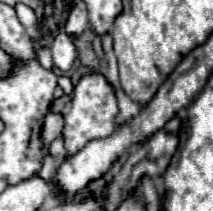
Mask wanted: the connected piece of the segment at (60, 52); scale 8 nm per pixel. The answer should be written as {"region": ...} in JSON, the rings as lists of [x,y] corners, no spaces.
{"region":[[[60,32],[54,42],[52,42],[52,60],[54,64],[62,70],[62,72],[68,72],[70,66],[74,64],[78,52],[74,48],[74,42],[72,38],[66,34],[66,32]]]}

